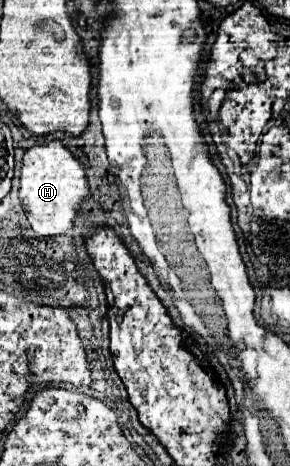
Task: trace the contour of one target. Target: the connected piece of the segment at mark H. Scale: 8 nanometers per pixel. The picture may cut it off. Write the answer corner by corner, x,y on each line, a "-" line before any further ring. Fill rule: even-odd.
60,140
30,146
24,152
20,172
20,200
26,210
28,222
38,236
66,234
74,224
74,216
80,202
88,194
90,192
84,168

